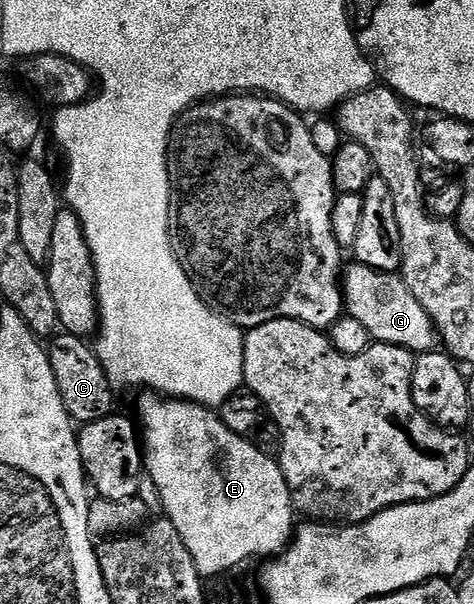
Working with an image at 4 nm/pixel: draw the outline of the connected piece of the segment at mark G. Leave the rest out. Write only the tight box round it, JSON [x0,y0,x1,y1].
[341,264,437,352]

